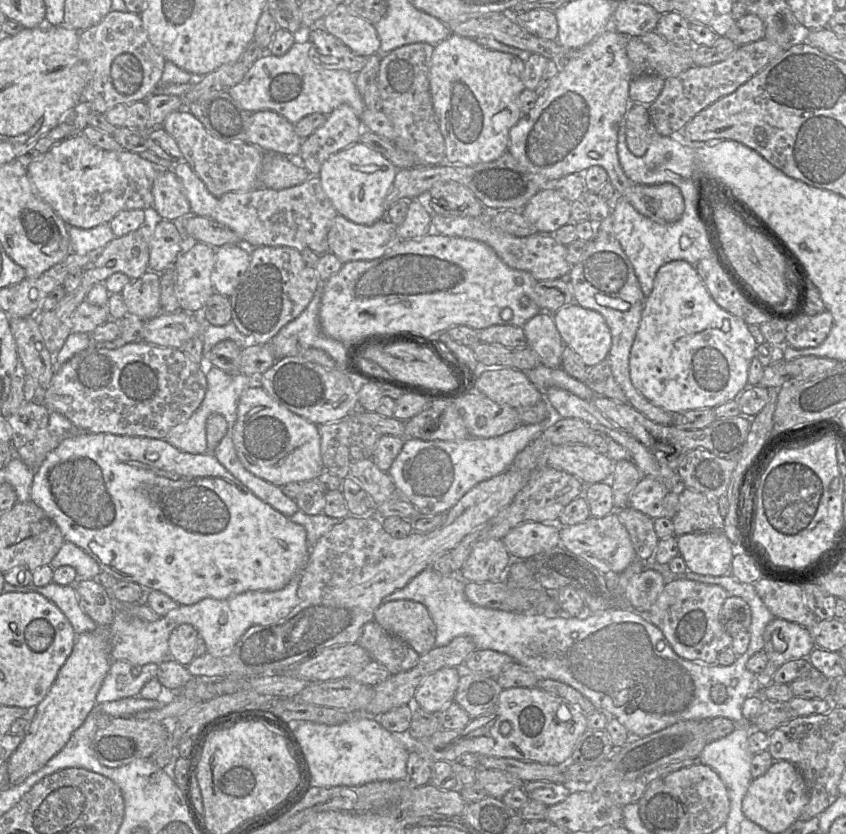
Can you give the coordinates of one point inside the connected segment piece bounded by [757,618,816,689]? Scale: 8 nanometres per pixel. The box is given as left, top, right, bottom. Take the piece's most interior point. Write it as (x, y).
(783, 641)

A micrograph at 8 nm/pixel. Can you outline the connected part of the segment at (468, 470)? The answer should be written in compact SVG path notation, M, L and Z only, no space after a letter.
M549 406L549 417L543 423L520 424L514 430L500 436L469 437L462 441L405 438L388 474L398 494L416 507L419 516L445 514L475 485L508 470L516 455L558 420L556 410Z

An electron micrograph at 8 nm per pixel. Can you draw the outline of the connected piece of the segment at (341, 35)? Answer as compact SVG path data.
M346 3L327 14L320 25L357 55L370 57L380 52L381 42L375 25L352 13Z

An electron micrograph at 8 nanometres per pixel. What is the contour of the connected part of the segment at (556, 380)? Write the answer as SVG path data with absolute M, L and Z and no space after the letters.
M538 365L524 372L534 386L543 394L548 388L557 387L589 401L596 396L584 382L571 377L562 367L548 368Z

